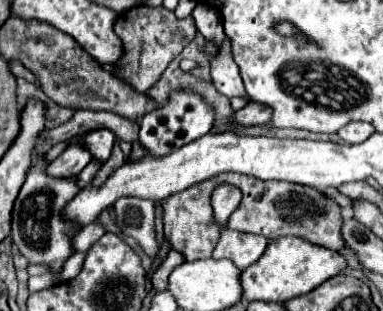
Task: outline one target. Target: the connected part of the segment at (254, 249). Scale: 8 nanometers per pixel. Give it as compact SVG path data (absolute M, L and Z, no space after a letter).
M223 230L219 242L213 250L213 258L215 260L227 258L227 260L235 262L235 266L245 270L265 252L267 246L269 246L269 238L265 238L265 236Z

